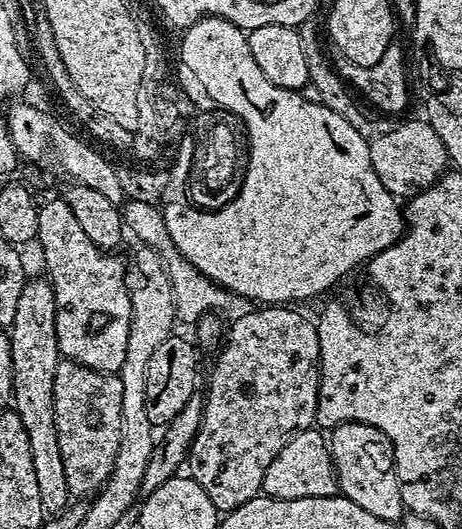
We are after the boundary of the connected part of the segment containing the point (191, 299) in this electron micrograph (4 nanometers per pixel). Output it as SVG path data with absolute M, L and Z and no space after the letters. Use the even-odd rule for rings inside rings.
M126 199L123 205L123 219L131 232L141 239L140 243L146 247L154 248L164 260L165 268L171 278L171 290L175 294L175 310L180 323L193 326L198 320L210 314L235 321L243 318L243 314L253 312L255 305L252 300L241 296L238 292L228 292L222 284L217 284L211 278L207 278L195 266L191 266L191 262L187 262L187 258L171 240L171 234L167 232L165 213L160 207L148 205L142 200Z

